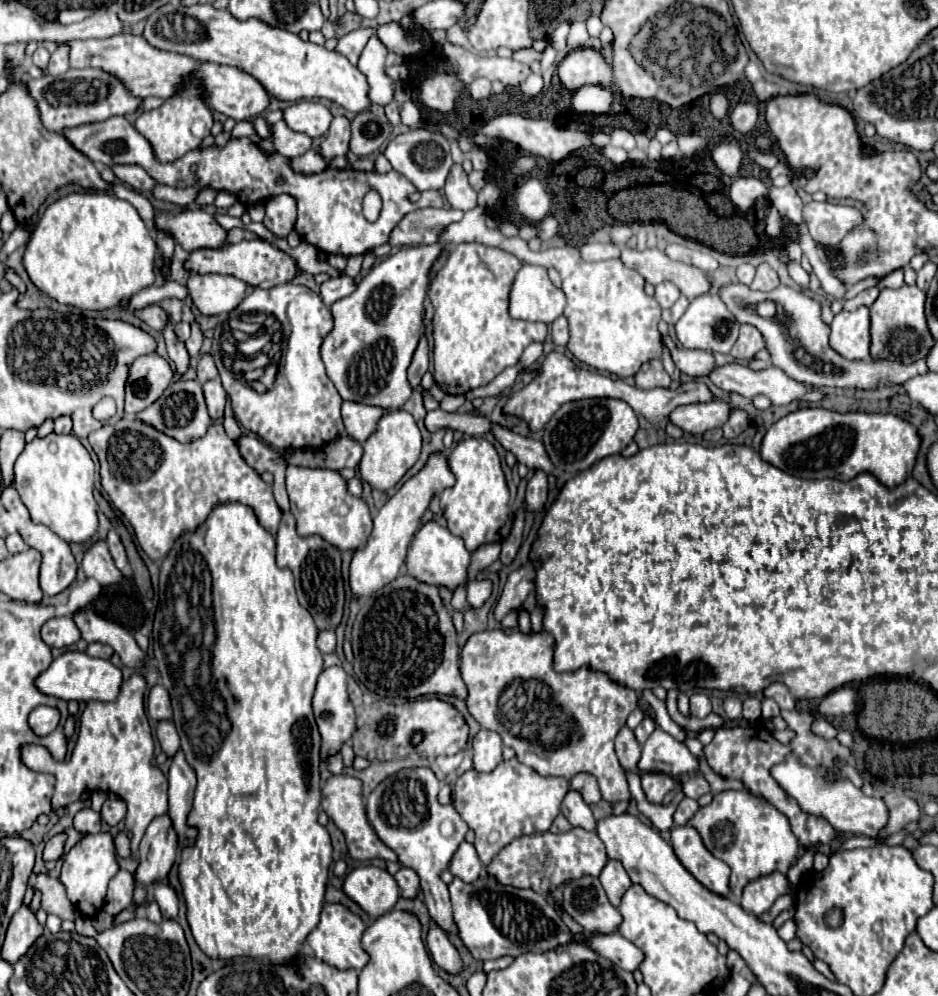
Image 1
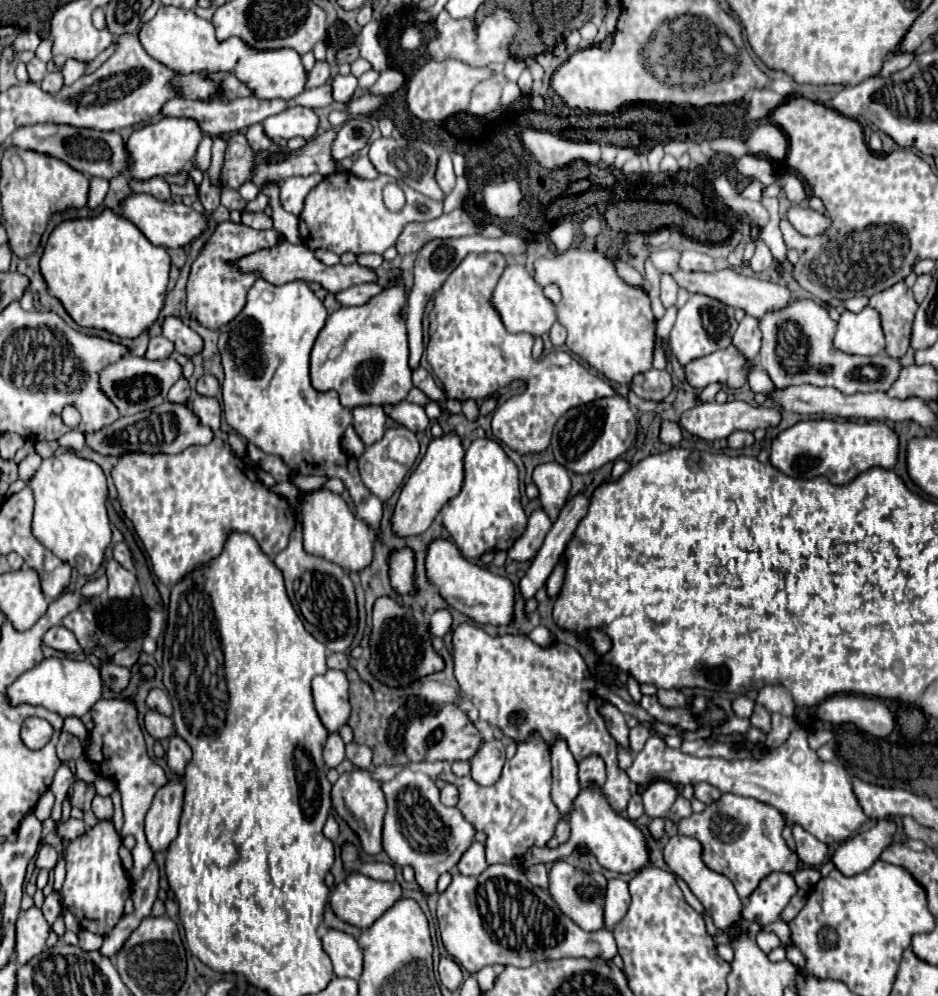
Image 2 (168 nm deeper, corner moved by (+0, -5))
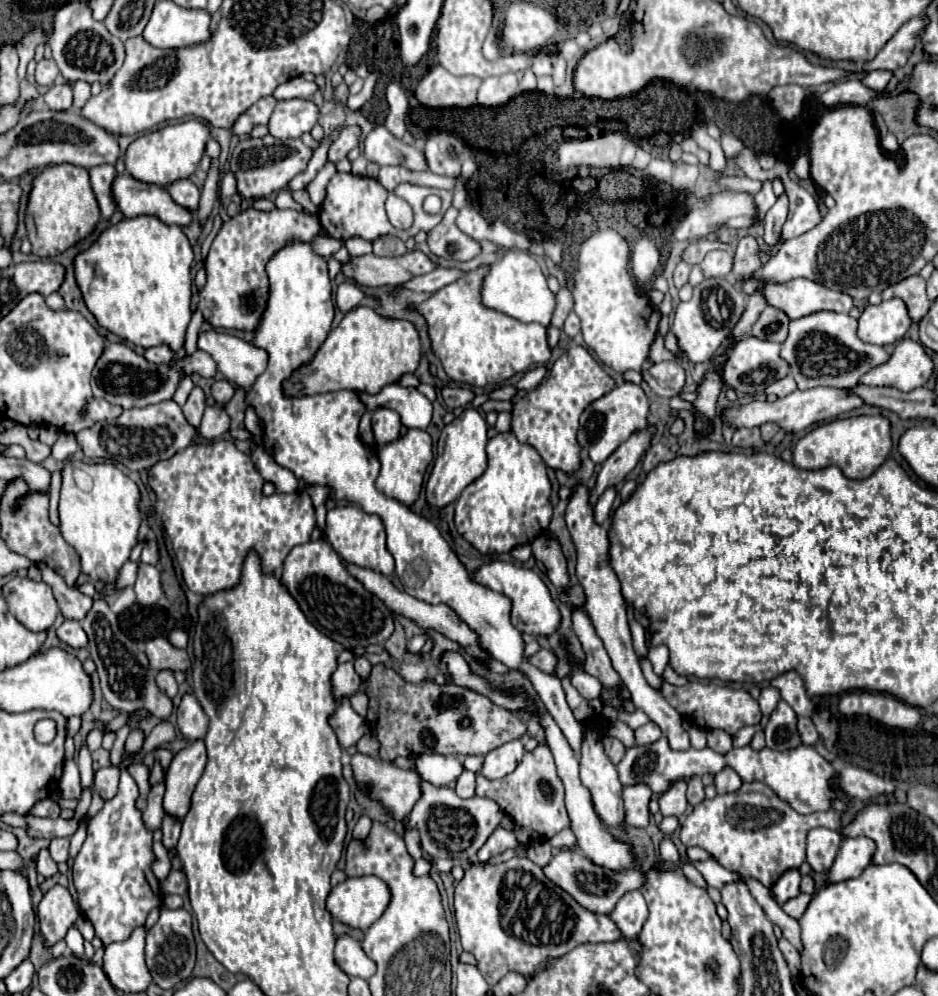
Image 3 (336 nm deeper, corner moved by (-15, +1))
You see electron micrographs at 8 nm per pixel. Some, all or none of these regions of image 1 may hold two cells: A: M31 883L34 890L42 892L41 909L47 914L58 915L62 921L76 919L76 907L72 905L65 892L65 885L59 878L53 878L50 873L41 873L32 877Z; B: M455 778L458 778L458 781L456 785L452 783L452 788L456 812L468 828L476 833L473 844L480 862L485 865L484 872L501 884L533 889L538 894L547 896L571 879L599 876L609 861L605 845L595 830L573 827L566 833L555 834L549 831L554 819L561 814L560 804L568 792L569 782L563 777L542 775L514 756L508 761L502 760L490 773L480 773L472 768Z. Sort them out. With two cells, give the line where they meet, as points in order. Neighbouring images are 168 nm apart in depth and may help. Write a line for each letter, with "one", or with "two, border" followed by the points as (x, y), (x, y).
A: one
B: two, border (548, 831), (517, 836), (502, 848), (485, 866)

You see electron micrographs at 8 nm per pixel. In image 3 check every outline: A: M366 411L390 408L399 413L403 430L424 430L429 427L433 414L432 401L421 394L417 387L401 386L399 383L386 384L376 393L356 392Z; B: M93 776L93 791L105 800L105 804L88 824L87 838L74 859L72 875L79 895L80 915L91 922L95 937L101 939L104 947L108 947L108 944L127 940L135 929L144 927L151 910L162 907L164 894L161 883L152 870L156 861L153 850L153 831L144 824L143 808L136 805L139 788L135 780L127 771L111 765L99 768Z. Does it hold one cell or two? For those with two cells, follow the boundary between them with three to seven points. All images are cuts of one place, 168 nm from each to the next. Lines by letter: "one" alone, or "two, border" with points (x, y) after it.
A: one
B: two, border (122, 770), (119, 774), (117, 791), (105, 801)

